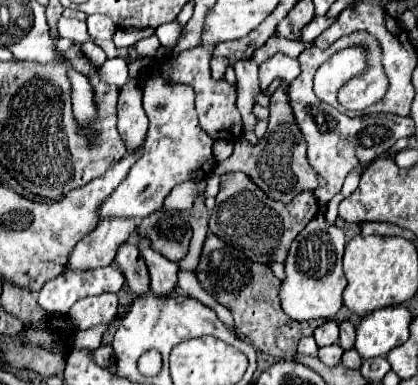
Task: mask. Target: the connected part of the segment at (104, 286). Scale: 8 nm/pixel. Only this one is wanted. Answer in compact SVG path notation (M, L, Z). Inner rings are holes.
M114 266L84 272L64 270L40 288L38 304L46 312L68 312L80 298L96 296L102 292L118 292L122 284L124 274Z

